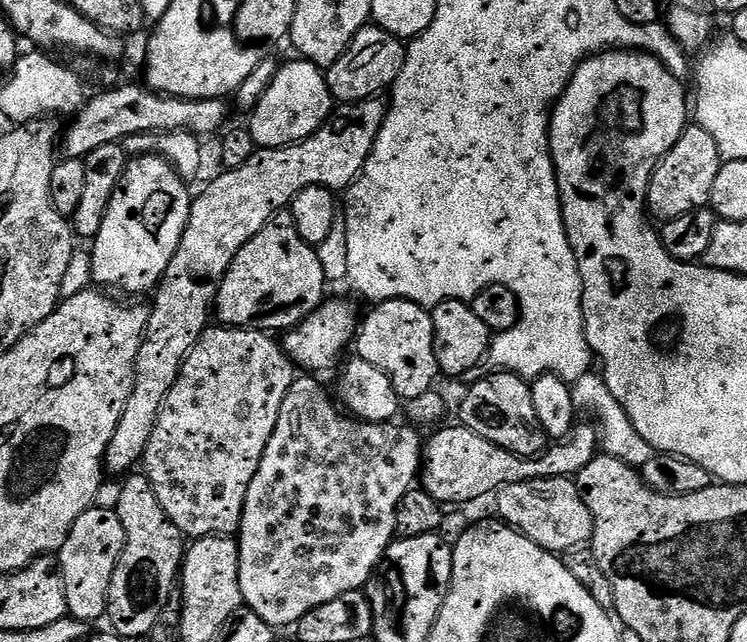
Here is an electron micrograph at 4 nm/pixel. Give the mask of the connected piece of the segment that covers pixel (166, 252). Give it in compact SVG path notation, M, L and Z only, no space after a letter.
M137 156L129 159L124 176L110 198L106 218L102 218L102 230L90 244L92 278L101 289L121 288L132 295L129 297L136 298L139 297L136 296L139 292L151 293L164 279L166 266L170 266L170 258L174 258L178 242L182 242L182 234L190 218L194 196L193 193L188 193L188 188L185 180L160 156Z

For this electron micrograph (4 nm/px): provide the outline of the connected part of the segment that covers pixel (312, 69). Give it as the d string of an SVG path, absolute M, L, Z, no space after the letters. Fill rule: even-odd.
M303 58L295 59L277 67L270 86L266 86L262 98L251 109L252 121L247 121L246 127L256 148L285 148L310 138L310 134L317 132L334 111L325 69Z

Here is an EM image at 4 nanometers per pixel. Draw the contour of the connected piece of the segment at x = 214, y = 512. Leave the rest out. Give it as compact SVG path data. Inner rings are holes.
M209 326L190 350L174 386L170 386L170 394L166 394L142 461L143 475L154 486L158 506L166 510L166 518L185 538L235 537L239 533L246 490L250 490L250 482L258 474L262 454L266 454L274 426L278 426L282 402L286 402L286 394L297 378L297 369L281 341L263 330Z

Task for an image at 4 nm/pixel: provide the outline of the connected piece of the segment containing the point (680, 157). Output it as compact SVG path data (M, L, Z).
M699 126L685 128L684 133L678 138L678 142L674 142L674 146L660 159L659 164L652 171L652 180L648 183L647 211L653 217L656 215L657 221L663 222L682 218L682 214L690 214L700 208L709 207L710 190L714 190L714 178L718 178L721 163L718 146L714 143L714 138L710 138L710 134L706 134L706 130L702 130Z

